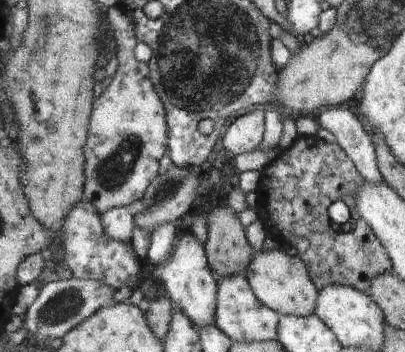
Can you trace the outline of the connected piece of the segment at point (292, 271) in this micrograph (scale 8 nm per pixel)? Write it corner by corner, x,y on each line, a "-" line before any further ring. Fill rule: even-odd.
266,250
255,252
252,256
252,262
246,268
244,274
249,282
252,292
256,298
274,312
280,315
294,315
300,317
314,315
316,310
316,298
318,298
318,289
312,282
306,265
298,256
290,256
282,251

